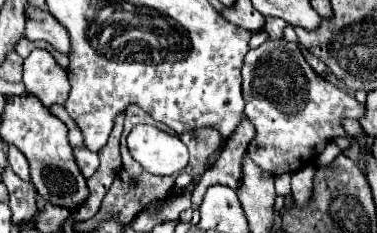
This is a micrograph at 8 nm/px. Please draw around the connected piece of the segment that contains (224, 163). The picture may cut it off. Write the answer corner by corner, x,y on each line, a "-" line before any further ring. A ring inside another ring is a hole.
243,118
235,132
229,138
225,138
215,164
205,172
205,176
201,176
201,180
193,188
193,208
199,208
199,198
211,184
225,184
237,190
241,176
241,156
247,152
247,144
253,136
253,124
247,118

